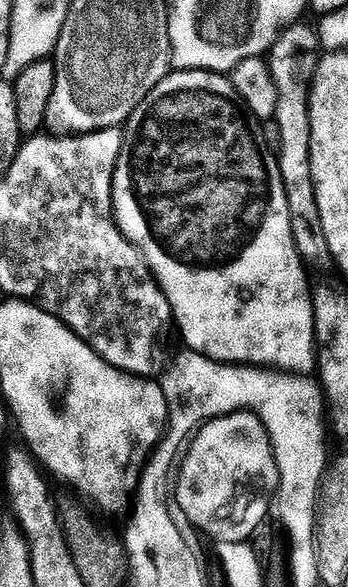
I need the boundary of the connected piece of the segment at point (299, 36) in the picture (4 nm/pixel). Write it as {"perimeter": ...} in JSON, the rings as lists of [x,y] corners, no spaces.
{"perimeter":[[[295,24],[287,27],[276,40],[272,56],[269,59],[270,70],[274,74],[278,88],[278,103],[273,121],[278,122],[276,132],[276,150],[284,150],[284,140],[288,156],[304,156],[304,148],[310,148],[310,83],[314,80],[314,71],[320,61],[320,34],[310,26]]]}

